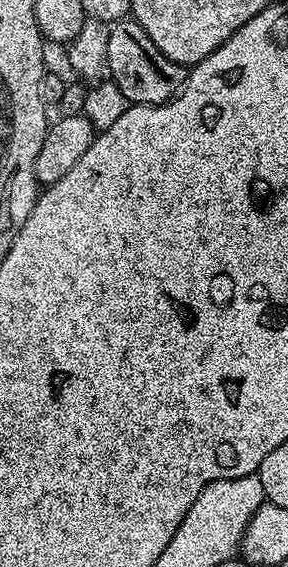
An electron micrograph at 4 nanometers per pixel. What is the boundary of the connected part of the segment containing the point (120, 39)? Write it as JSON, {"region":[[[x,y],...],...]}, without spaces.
{"region":[[[132,18],[116,21],[110,27],[107,62],[112,83],[123,90],[130,104],[164,104],[181,91],[187,75],[186,69],[163,55],[159,46],[147,38],[143,26],[139,26]]]}

